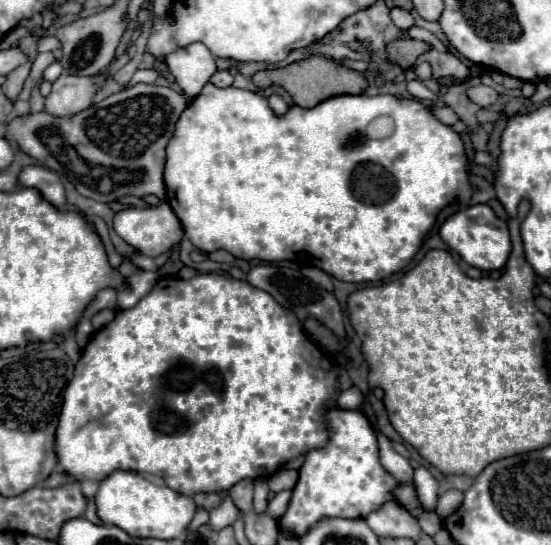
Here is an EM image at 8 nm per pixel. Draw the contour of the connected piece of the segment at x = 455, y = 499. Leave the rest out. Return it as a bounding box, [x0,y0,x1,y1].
[436,490,462,522]

